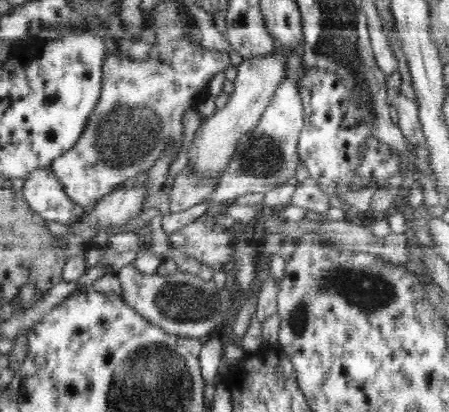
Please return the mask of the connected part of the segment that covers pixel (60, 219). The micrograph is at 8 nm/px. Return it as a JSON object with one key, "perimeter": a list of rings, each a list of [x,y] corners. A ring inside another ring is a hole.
{"perimeter":[[[50,167],[33,170],[25,178],[22,194],[28,207],[43,220],[80,226],[87,207],[70,200]]]}

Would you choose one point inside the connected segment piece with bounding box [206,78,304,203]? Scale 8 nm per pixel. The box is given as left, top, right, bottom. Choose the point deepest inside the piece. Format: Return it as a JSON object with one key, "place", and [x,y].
{"place":[268,156]}

